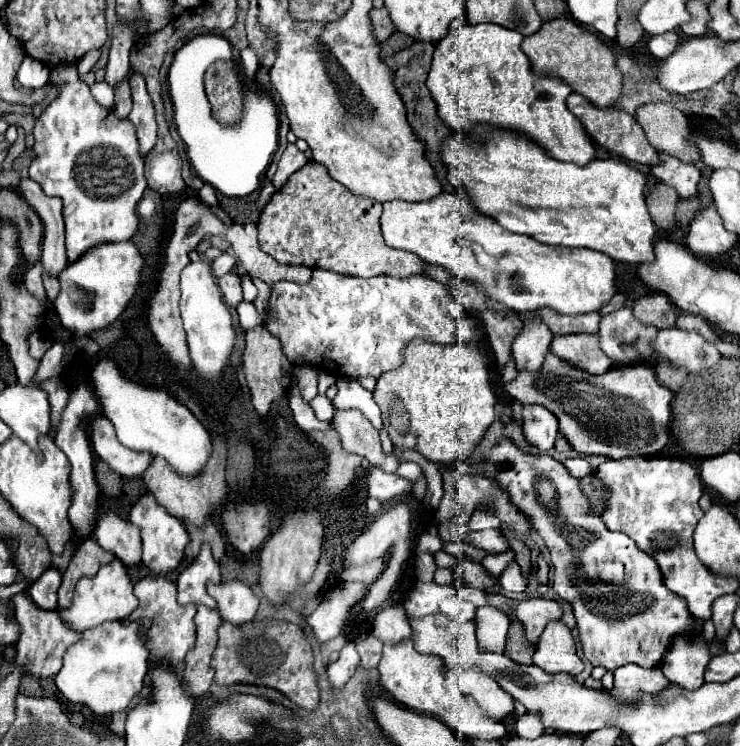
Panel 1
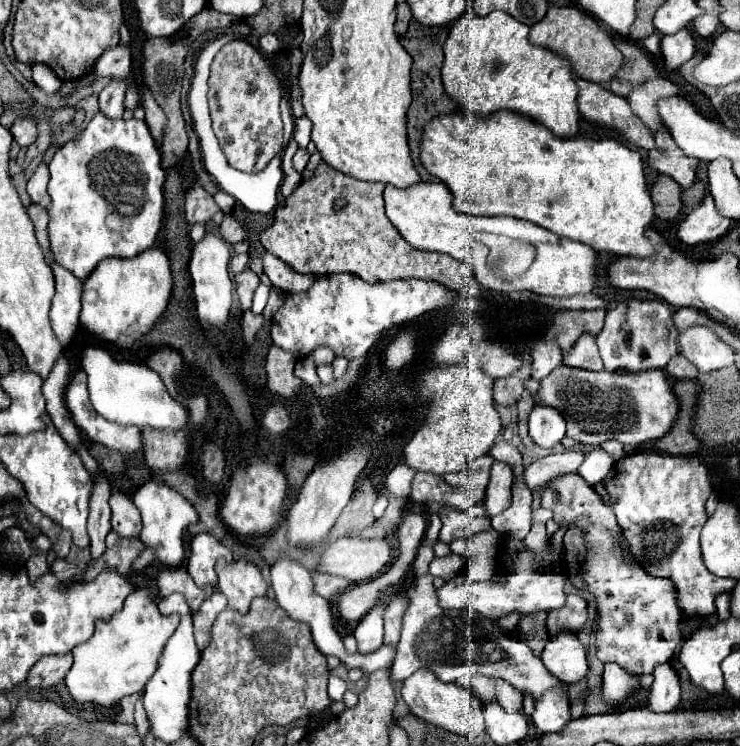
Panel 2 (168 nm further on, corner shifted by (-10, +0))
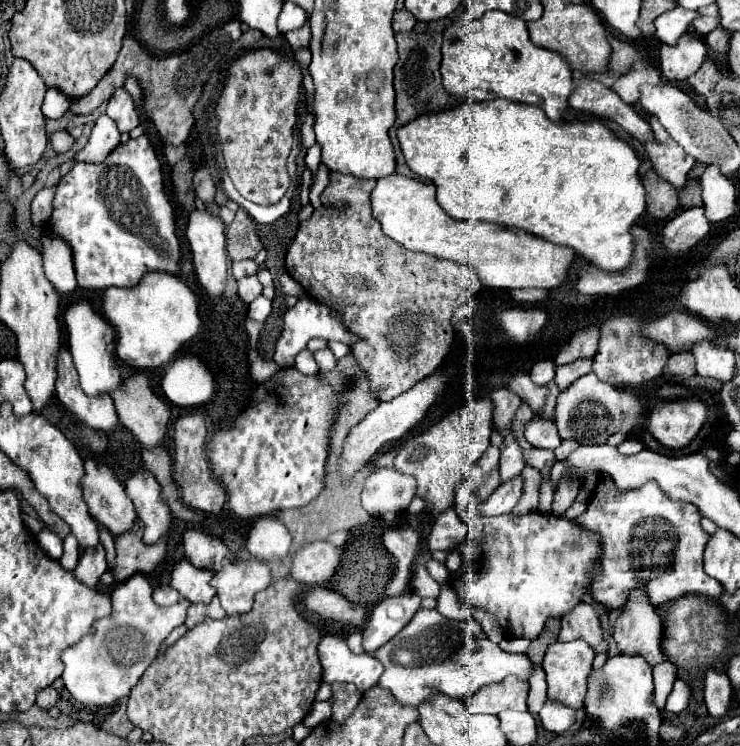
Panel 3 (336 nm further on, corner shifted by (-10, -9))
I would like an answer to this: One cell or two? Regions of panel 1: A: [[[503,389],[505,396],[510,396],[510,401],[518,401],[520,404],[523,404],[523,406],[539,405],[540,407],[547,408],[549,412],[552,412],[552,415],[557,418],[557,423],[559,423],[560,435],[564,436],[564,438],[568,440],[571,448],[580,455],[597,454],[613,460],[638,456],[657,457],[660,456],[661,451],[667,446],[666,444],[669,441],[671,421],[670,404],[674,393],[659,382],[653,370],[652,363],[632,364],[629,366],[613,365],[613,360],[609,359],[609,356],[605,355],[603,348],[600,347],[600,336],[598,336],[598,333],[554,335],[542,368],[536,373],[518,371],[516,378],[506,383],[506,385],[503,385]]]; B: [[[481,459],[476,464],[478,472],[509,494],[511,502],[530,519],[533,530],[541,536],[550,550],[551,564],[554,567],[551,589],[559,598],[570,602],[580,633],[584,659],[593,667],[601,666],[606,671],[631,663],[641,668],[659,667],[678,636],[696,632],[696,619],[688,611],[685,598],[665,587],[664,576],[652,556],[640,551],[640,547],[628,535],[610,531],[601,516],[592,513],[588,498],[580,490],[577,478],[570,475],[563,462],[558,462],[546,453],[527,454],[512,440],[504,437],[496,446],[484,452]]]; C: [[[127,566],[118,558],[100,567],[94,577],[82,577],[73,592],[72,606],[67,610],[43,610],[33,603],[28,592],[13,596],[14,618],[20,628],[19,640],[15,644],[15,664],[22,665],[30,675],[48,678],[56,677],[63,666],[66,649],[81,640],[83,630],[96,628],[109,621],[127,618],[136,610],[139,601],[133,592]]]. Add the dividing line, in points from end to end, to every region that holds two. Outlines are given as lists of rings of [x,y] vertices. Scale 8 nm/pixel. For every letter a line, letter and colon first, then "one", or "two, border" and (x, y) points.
A: two, border (549, 351), (593, 374), (603, 373), (613, 366)
B: one
C: two, border (59, 611), (58, 614), (70, 626), (81, 632)

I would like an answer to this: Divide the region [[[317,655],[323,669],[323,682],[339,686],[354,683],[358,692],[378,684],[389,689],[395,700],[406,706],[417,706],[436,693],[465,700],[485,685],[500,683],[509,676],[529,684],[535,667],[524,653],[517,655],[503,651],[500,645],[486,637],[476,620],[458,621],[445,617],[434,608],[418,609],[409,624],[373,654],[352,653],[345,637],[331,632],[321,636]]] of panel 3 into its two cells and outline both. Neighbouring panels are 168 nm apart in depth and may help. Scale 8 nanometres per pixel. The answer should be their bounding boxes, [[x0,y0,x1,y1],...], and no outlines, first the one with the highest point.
[[373,609,535,706],[317,632,384,692]]

